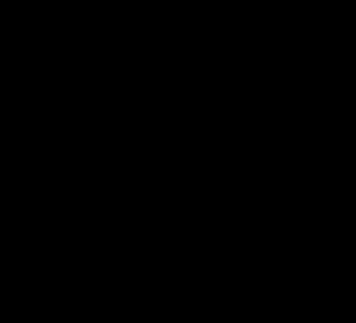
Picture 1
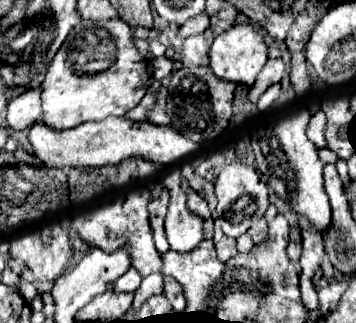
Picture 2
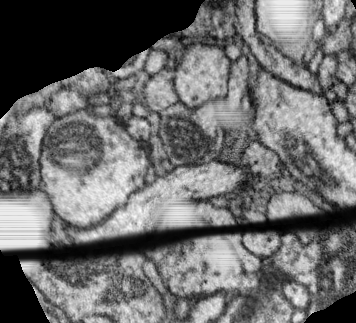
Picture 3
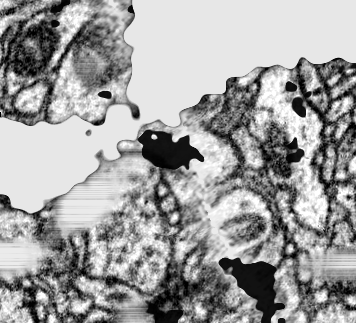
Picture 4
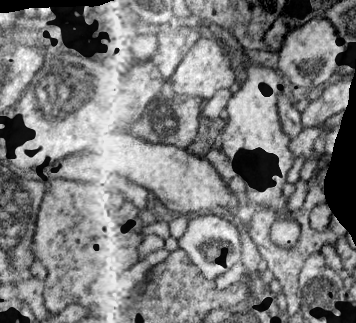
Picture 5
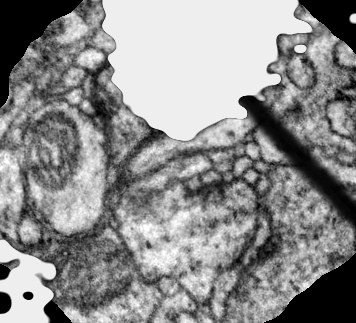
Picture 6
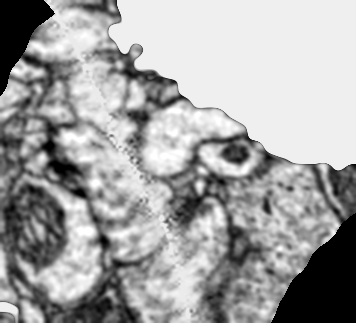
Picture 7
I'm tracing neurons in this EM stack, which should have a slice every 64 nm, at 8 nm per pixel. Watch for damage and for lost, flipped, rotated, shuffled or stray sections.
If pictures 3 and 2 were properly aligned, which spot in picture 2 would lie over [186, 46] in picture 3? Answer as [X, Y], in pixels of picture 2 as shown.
[232, 28]

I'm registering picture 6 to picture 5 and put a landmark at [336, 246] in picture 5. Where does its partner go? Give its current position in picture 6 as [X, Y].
[338, 79]

